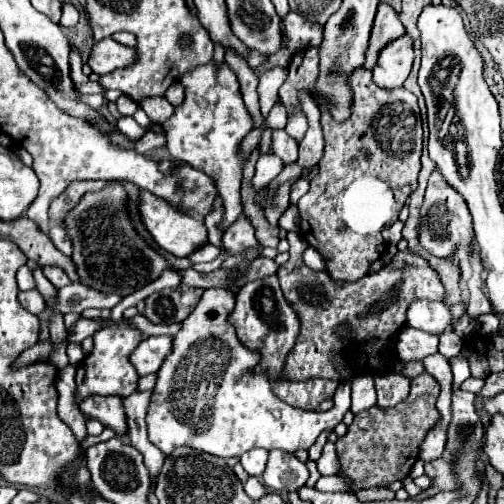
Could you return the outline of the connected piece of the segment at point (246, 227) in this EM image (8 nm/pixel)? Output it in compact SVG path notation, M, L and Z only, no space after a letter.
M239 216L239 220L227 230L227 234L223 234L223 248L229 256L241 254L247 248L253 248L257 252L257 256L261 256L261 244L255 240L253 234L253 226L249 224L249 220L245 216Z

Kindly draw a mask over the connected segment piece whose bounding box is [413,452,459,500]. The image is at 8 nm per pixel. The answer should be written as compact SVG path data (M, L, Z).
M445 452L437 460L425 462L425 476L431 478L431 486L413 500L423 500L429 496L435 496L437 492L455 490L459 486L459 480L455 478L455 464L451 464L451 452Z

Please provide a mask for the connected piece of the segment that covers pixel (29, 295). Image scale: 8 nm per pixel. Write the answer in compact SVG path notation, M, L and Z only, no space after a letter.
M29 290L29 292L21 292L21 306L25 310L29 310L31 314L39 314L45 306L43 296L39 294L39 290Z

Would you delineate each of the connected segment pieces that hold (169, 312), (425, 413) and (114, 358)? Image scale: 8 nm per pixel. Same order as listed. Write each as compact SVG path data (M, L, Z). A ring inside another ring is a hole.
M185 284L179 286L179 290L163 290L157 294L151 294L147 298L145 316L155 324L171 324L185 320L199 302L199 296L203 294L201 288L189 288Z
M427 372L411 380L409 396L395 408L381 410L377 406L355 414L347 434L335 442L341 460L341 474L353 478L351 492L373 486L387 486L389 482L403 480L419 456L419 446L431 426L437 424L439 412L435 408L441 388Z
M129 322L111 324L107 328L101 328L95 336L95 348L89 356L83 358L83 362L77 366L77 404L81 404L83 398L91 394L99 396L129 396L137 390L139 374L135 372L135 366L131 364L129 356L139 346L139 330Z

